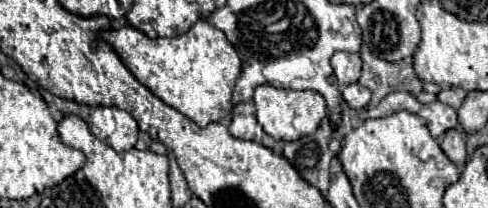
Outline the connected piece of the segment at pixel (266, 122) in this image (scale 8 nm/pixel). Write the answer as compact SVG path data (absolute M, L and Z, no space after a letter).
M261 84L261 86L255 88L253 102L255 102L257 122L275 140L297 140L301 136L309 136L317 130L321 120L327 116L325 100L315 90L295 92L295 90L277 88L277 86L271 86L271 84Z

